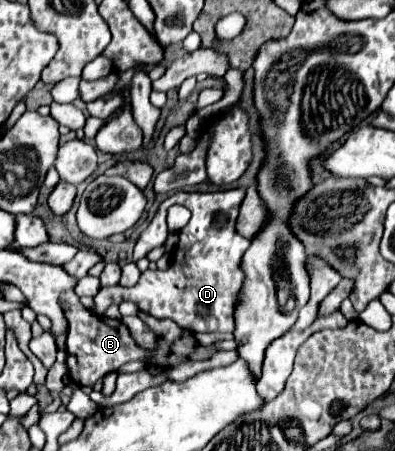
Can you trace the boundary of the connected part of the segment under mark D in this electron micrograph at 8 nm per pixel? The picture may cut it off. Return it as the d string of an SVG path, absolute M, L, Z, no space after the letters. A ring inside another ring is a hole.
M245 189L217 191L217 193L185 193L177 191L167 197L159 211L167 211L171 205L183 205L191 211L189 223L179 231L179 243L169 253L171 267L166 270L148 269L140 276L135 287L101 287L95 295L95 311L101 315L111 303L135 301L143 313L157 319L171 319L181 329L193 333L199 331L221 331L233 333L233 309L243 285L241 257L249 247L249 239L235 231L239 205L245 199Z

